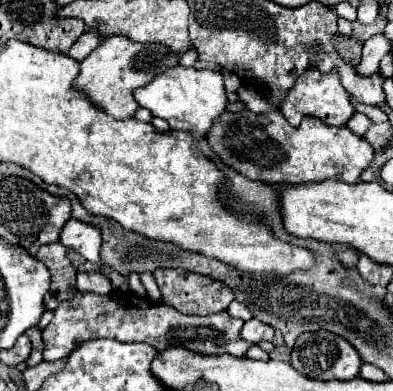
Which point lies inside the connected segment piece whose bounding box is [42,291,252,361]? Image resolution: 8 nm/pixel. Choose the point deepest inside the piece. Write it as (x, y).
(125, 317)

